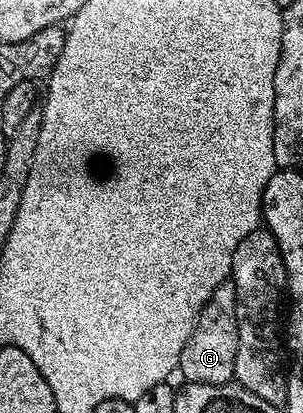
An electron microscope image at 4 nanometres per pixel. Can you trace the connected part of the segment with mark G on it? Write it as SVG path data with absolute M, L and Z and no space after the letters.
M228 281L217 285L200 309L193 333L181 349L178 374L184 375L187 383L204 383L205 385L221 385L230 383L235 377L235 358L239 348L237 333L237 293L234 283Z

